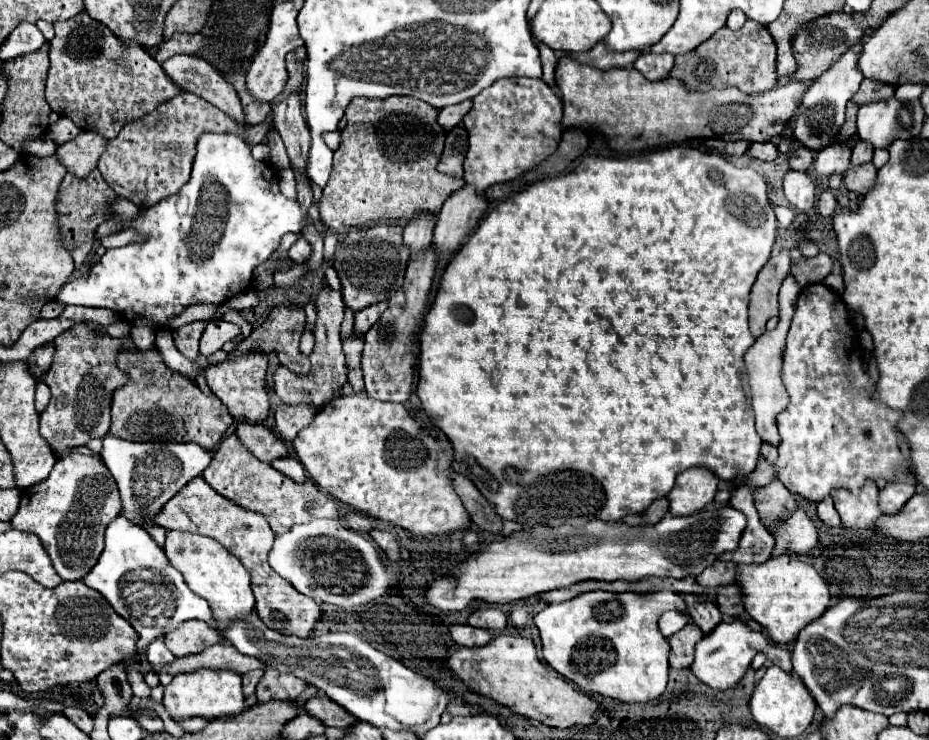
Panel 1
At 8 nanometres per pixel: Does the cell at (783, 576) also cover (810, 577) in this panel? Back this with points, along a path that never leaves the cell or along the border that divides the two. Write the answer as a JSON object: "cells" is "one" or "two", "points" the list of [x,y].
{"cells":"one","points":[[797,570]]}

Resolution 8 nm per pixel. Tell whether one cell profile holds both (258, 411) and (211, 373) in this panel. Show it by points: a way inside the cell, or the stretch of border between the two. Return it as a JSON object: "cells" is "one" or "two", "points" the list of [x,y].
{"cells":"one","points":[[248,400],[231,398]]}

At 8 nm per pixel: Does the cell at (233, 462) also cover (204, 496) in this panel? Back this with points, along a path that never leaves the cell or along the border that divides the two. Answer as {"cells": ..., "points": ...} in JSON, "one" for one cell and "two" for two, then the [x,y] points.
{"cells":"two","points":[[202,475],[203,479],[207,481],[208,486],[211,486],[220,496],[235,502],[235,505],[243,509],[263,515],[276,535]]}

